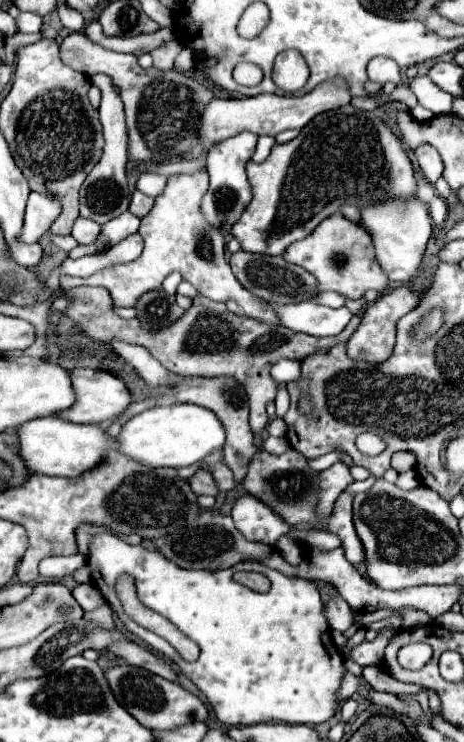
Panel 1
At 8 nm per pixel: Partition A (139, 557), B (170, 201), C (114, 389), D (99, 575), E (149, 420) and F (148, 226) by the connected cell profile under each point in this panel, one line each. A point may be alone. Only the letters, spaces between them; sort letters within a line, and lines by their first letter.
A D
B F
C
E

